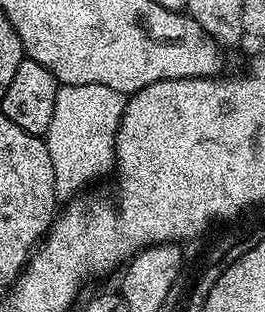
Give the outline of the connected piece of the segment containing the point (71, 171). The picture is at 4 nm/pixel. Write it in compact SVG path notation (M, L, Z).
M63 84L56 94L56 110L52 110L52 126L44 137L48 154L52 154L52 170L59 197L74 198L101 176L111 175L114 168L114 143L122 111L126 109L123 93L112 86L99 84Z

